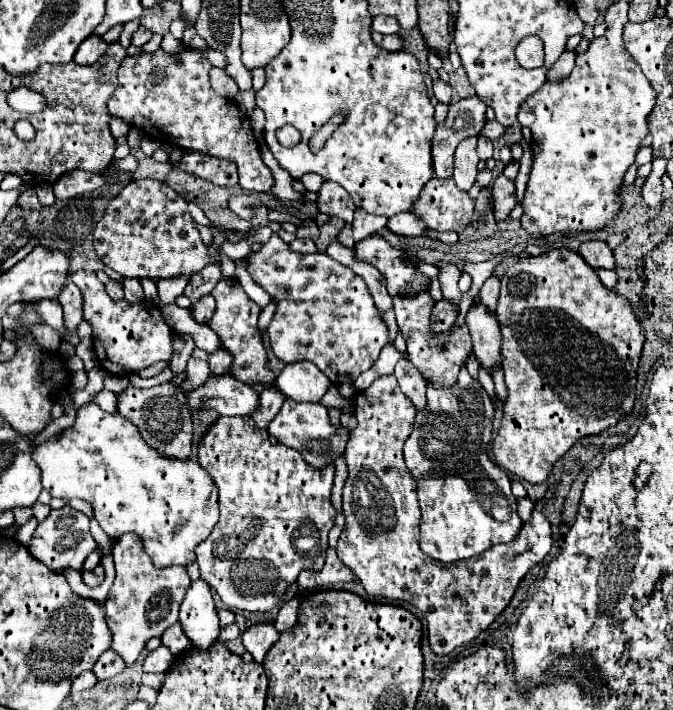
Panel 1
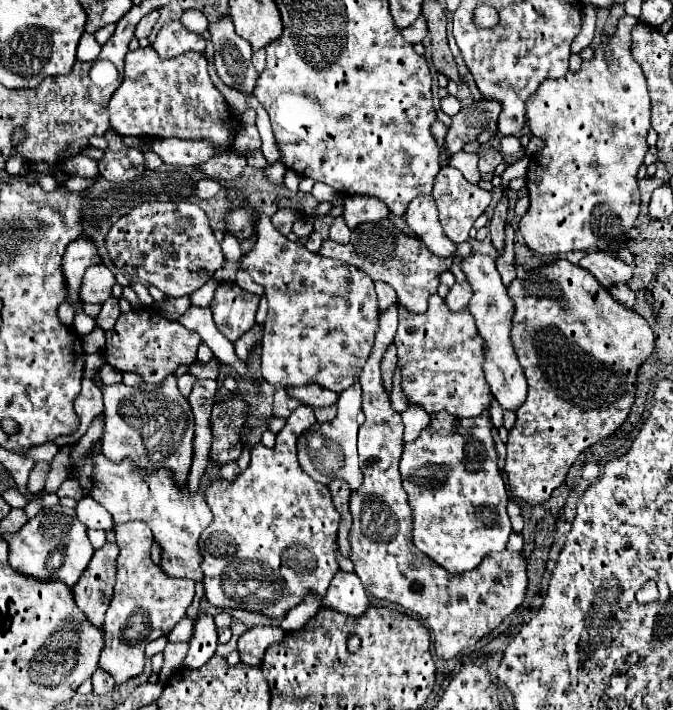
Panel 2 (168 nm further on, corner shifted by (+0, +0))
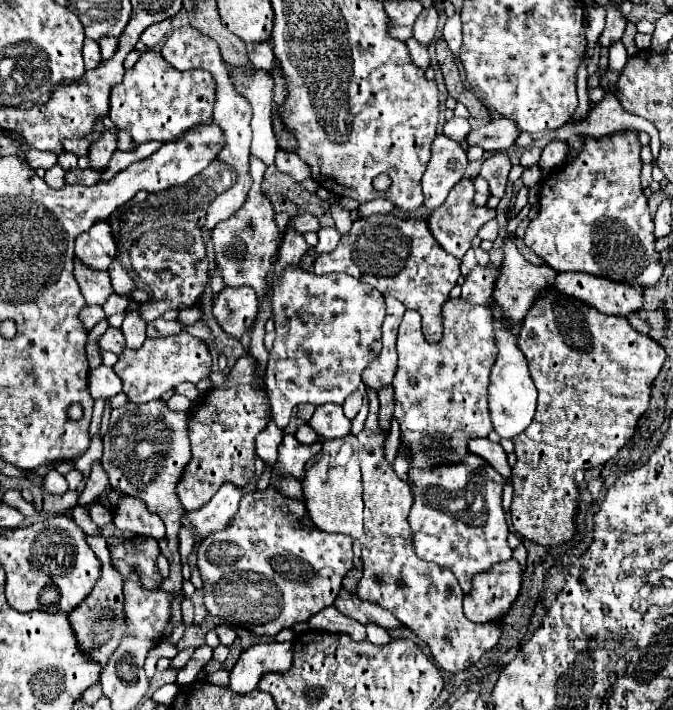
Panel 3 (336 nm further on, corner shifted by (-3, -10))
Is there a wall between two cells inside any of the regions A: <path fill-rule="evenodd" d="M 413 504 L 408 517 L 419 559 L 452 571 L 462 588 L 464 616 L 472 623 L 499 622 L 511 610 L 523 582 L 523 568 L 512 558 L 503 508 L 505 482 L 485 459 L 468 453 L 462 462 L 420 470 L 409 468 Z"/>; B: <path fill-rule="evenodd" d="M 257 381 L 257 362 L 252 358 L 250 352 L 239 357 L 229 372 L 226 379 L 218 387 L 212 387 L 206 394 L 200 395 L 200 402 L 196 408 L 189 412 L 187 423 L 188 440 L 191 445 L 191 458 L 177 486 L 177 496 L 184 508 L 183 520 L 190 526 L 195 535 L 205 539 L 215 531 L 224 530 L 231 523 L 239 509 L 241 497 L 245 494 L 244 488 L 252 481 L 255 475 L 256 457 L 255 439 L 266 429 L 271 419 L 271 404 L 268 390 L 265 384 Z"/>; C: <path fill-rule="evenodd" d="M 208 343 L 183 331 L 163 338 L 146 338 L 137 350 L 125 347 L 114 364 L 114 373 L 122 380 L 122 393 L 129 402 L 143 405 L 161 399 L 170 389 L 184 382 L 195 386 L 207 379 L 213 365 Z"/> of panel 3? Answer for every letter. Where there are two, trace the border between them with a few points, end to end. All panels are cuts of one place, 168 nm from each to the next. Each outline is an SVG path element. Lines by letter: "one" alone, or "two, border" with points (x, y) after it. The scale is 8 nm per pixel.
A: two, border (511, 558), (497, 562), (489, 569), (477, 573), (471, 579), (470, 589), (464, 594)
B: two, border (243, 489), (240, 486), (226, 482), (203, 505), (195, 510), (184, 512)
C: one

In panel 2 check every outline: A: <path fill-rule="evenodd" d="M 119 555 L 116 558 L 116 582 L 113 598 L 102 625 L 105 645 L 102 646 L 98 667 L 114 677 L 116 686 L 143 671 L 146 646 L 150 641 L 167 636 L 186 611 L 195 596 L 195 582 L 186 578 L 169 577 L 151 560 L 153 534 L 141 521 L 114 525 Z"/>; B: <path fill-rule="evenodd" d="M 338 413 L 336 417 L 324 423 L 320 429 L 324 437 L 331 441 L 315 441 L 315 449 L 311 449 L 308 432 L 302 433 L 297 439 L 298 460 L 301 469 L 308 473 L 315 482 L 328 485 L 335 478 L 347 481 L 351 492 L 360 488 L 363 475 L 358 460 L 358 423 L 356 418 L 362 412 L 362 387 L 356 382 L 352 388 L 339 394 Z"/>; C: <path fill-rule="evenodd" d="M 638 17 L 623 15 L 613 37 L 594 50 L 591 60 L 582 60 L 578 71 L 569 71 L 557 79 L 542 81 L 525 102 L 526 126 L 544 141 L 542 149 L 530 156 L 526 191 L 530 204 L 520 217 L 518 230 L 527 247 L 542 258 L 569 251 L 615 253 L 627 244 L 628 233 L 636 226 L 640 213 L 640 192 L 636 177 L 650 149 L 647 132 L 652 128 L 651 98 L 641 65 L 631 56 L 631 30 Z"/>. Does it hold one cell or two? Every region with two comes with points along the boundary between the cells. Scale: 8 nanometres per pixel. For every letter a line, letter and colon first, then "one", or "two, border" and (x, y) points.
A: one
B: one
C: one

